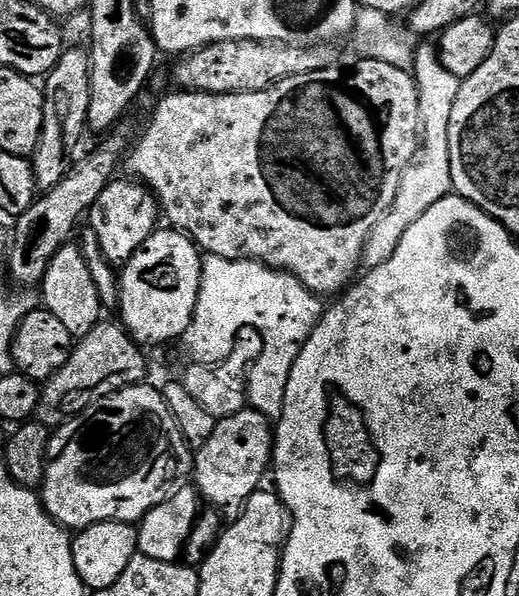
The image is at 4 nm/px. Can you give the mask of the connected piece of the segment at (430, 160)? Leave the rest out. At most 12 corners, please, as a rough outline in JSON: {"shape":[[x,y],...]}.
{"shape":[[416,50],[422,147],[364,248],[369,269],[453,195],[450,114],[461,77]]}

